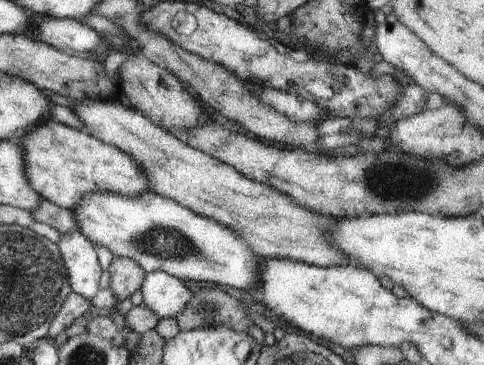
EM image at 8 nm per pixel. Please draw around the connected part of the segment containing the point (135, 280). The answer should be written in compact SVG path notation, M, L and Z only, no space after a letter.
M115 256L107 271L111 276L109 288L118 301L130 299L142 287L146 274L134 260L118 256Z

